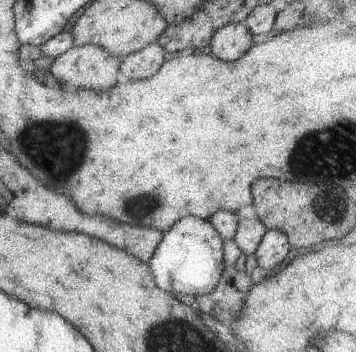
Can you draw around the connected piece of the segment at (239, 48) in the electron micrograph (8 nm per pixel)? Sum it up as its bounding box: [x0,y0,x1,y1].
[211,23,253,61]

